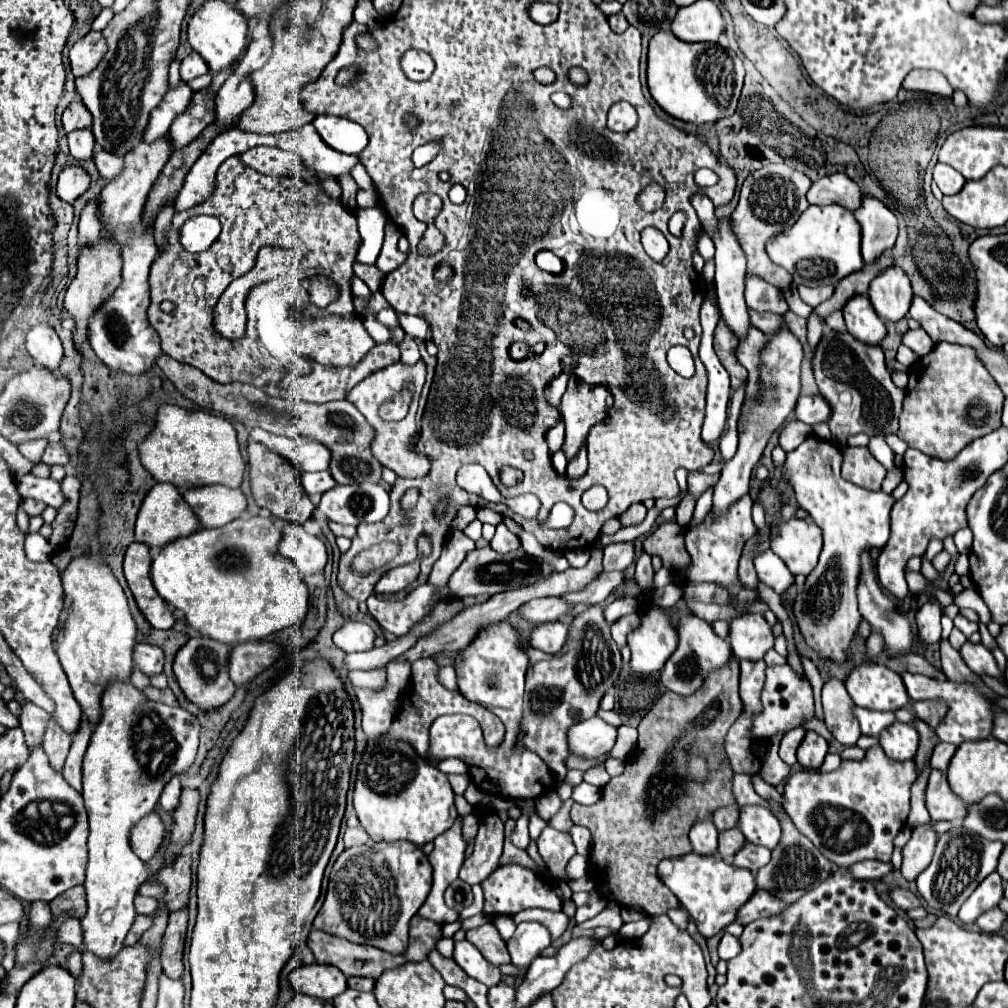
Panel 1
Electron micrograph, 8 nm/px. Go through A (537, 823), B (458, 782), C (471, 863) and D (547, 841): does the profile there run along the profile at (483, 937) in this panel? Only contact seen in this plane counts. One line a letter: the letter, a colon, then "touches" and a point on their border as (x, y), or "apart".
A: apart
B: apart
C: apart
D: apart

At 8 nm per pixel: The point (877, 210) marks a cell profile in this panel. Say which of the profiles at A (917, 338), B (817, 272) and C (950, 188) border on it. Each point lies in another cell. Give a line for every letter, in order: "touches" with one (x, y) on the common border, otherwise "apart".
A: apart
B: touches (860, 236)
C: apart

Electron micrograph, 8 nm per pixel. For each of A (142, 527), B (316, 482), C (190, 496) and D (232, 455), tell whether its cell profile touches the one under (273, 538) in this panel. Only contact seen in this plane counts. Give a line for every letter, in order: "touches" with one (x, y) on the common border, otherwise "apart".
A: touches (181, 536)
B: apart
C: touches (222, 525)
D: apart

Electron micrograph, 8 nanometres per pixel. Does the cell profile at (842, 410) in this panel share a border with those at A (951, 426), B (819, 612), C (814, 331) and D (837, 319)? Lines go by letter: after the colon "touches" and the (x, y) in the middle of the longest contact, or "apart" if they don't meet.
A: touches (900, 411)
B: touches (836, 445)
C: touches (820, 340)
D: touches (836, 332)

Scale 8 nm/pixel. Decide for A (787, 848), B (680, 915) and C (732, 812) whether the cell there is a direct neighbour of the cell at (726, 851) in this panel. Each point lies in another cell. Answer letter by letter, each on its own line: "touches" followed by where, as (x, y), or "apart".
A: apart
B: apart
C: touches (727, 828)

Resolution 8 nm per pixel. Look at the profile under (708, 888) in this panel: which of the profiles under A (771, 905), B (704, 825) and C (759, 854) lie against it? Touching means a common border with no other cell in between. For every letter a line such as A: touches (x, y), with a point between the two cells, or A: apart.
A: touches (744, 903)
B: touches (704, 854)
C: touches (744, 868)

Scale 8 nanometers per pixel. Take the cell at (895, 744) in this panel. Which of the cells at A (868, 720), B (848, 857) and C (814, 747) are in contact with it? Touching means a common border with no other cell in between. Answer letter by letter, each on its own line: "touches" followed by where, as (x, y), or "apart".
A: touches (886, 728)
B: touches (893, 758)
C: apart

